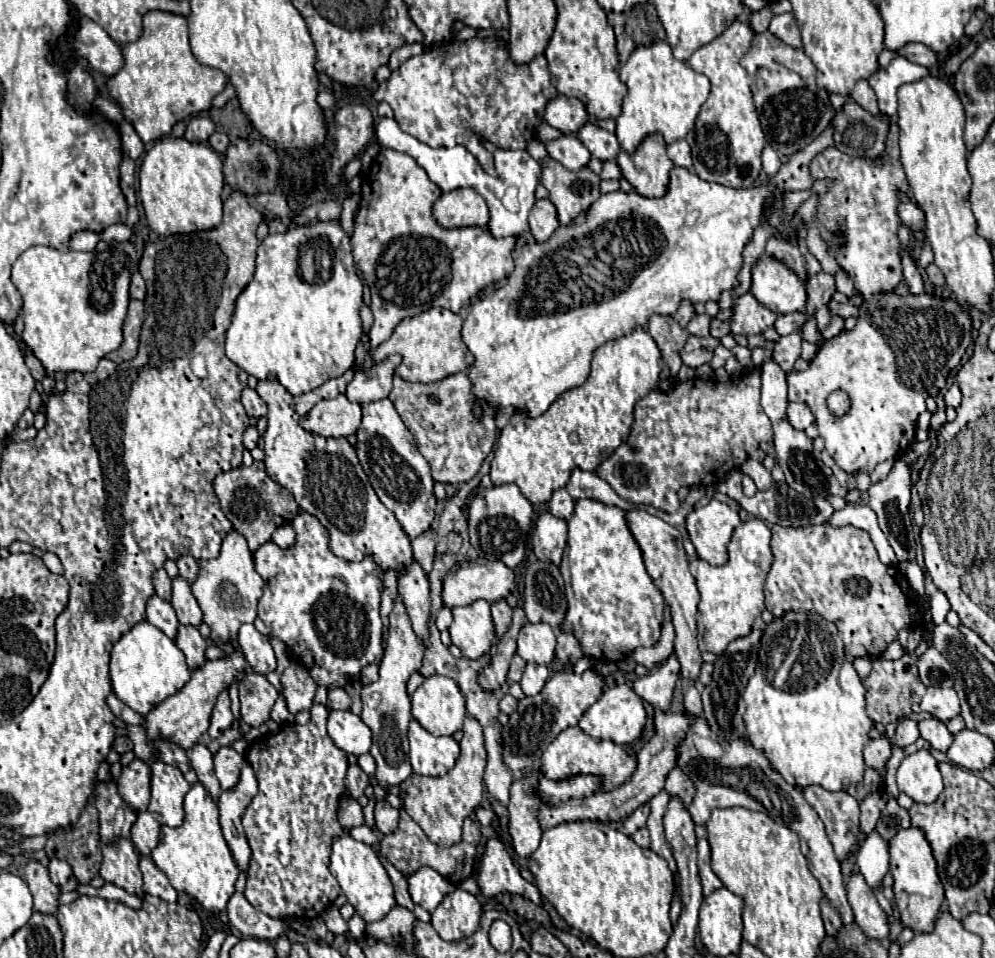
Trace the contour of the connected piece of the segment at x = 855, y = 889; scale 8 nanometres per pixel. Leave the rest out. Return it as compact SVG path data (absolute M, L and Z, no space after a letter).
M861 872L851 874L847 880L847 900L853 908L855 922L869 938L885 938L889 934L885 912L881 910L873 890L867 886Z

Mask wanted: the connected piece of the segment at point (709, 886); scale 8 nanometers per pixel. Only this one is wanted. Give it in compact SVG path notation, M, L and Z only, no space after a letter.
M705 838L697 840L697 854L699 854L699 876L701 876L701 884L703 884L703 894L711 894L713 890L721 888L721 880L715 876L715 872L711 870L711 852L709 852L709 844Z

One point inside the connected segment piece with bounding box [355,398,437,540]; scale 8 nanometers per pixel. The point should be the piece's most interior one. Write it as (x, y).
(386, 450)

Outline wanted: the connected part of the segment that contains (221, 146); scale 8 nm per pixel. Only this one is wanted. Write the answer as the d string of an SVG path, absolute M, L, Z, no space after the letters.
M215 132L215 134L209 138L209 144L211 144L211 148L213 148L215 152L225 154L225 152L227 152L227 146L229 146L227 134L223 134L223 132Z

